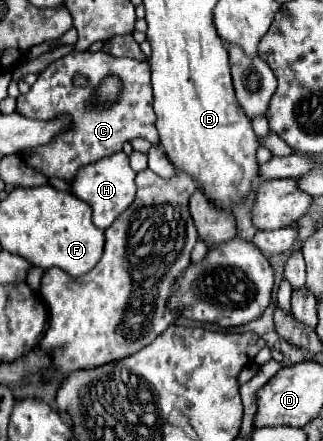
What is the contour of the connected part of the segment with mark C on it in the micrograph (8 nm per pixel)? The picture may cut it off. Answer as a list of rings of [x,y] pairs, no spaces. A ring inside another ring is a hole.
[[[75,51],[69,53],[55,63],[51,63],[43,73],[39,73],[37,81],[31,85],[27,95],[17,97],[17,113],[29,119],[53,119],[61,113],[69,113],[73,119],[73,129],[61,133],[51,145],[31,149],[31,155],[25,157],[25,163],[33,169],[41,171],[47,177],[59,177],[65,181],[73,181],[81,167],[97,163],[103,157],[115,155],[121,151],[125,141],[135,137],[143,137],[153,145],[159,143],[159,135],[155,129],[155,113],[151,107],[151,81],[149,81],[149,63],[113,57],[105,51]],[[81,73],[89,79],[87,87],[75,87],[73,77]],[[105,77],[119,77],[121,93],[117,101],[111,105],[97,105],[95,91],[103,83]]]

